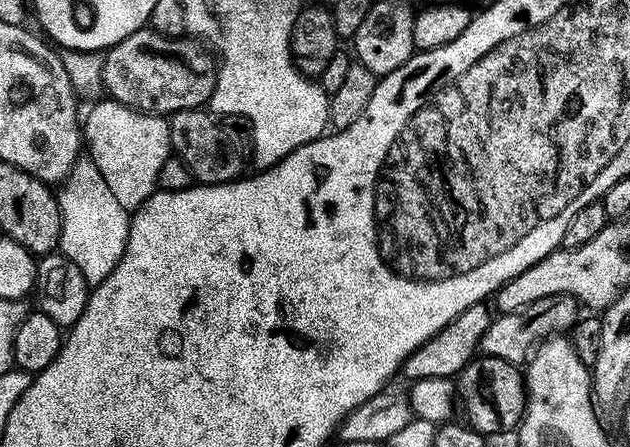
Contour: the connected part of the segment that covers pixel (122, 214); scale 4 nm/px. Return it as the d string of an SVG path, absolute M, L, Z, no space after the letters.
M90 160L77 161L76 167L59 187L58 201L62 220L59 253L78 264L78 269L82 271L82 276L86 276L89 284L106 280L106 276L110 276L110 272L114 272L114 268L122 260L128 243L129 211L118 204L118 199L114 192L110 192L106 180L102 180L102 172L98 172L98 168Z

